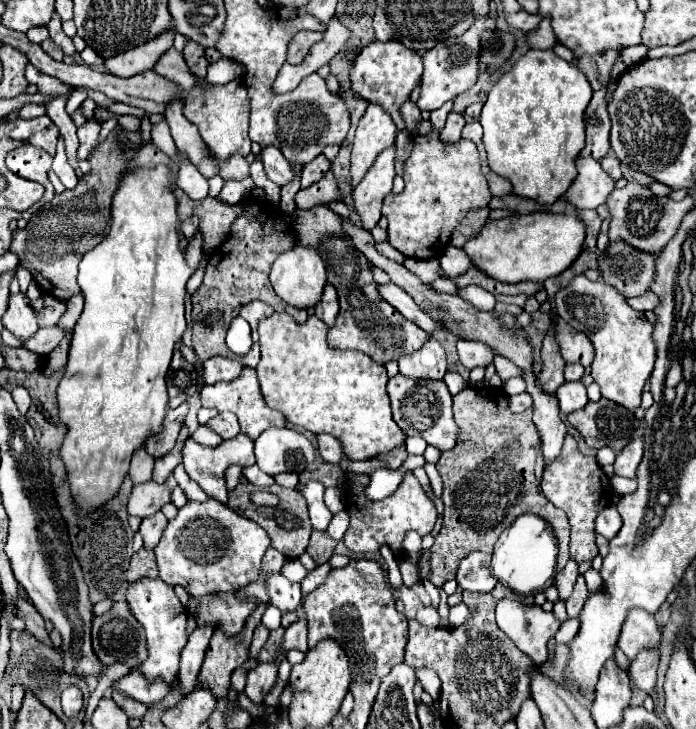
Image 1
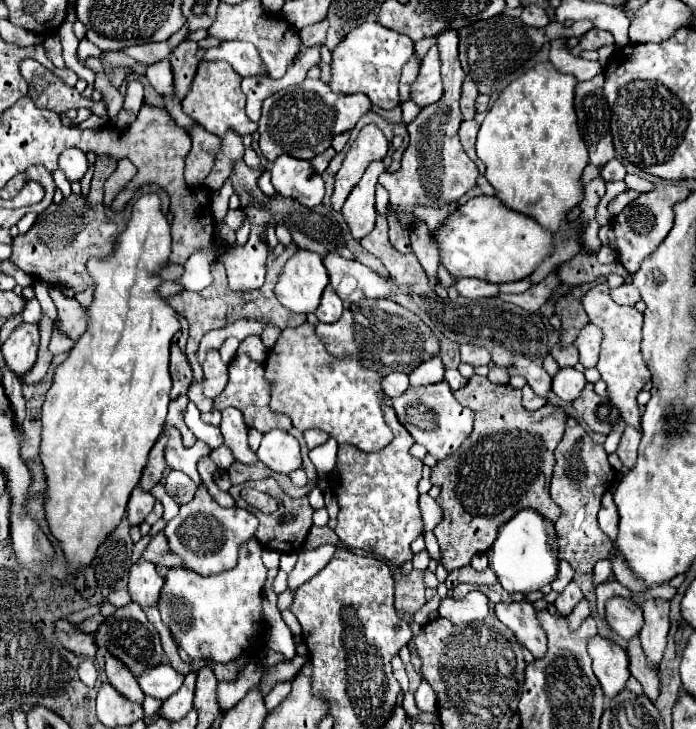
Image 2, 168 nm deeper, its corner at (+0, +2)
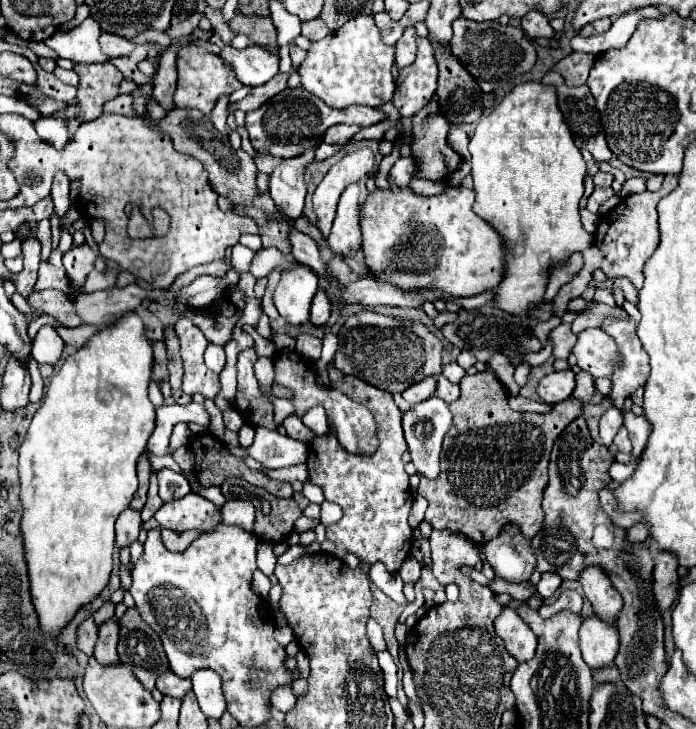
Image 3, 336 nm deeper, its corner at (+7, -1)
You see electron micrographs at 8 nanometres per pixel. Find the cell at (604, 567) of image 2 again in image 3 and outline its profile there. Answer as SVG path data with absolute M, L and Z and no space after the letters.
M633 525L627 533L629 533L629 535L627 535L627 541L629 541L631 545L637 545L637 543L641 543L641 541L645 541L645 539L649 537L645 525Z

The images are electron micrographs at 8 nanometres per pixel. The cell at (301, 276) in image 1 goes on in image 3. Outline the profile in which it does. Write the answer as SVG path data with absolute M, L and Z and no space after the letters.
M295 265L281 273L281 281L273 293L273 303L279 315L291 323L301 325L309 321L311 299L317 293L319 279L307 265Z

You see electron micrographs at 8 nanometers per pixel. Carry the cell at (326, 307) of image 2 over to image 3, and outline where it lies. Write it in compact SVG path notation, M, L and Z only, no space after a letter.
M317 291L311 305L311 323L319 327L319 325L325 325L329 317L331 317L331 303L323 291Z

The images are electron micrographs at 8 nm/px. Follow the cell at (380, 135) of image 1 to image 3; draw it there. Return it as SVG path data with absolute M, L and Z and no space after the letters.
M359 147L347 153L337 165L329 169L325 179L317 185L313 193L313 207L319 217L319 229L323 237L329 235L331 223L335 219L335 209L341 193L349 183L355 183L375 169L375 153L369 147Z

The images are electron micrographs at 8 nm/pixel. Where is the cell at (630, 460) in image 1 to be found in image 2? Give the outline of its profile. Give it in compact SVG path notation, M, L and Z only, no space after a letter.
M626 426L622 438L620 438L620 444L618 444L618 456L620 460L624 462L624 466L632 468L634 462L636 462L636 454L638 454L638 444L640 444L640 436L642 432L632 428L632 426Z

